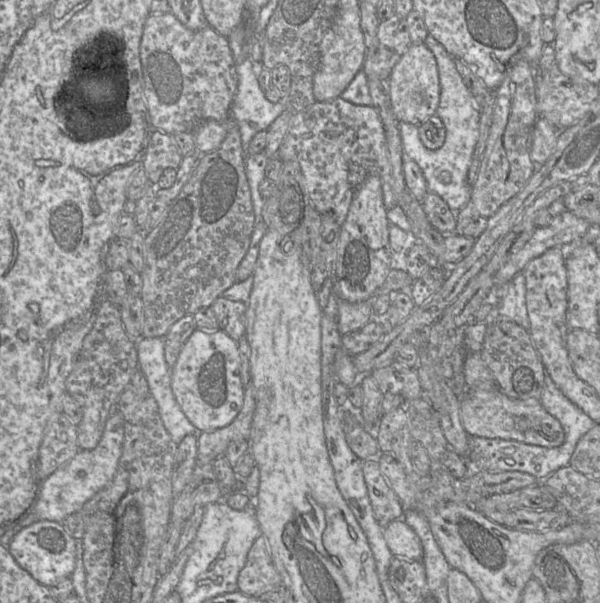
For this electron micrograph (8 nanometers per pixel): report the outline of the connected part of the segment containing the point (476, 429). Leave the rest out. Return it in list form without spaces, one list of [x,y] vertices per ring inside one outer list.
[[[465,389],[460,401],[460,418],[469,436],[515,440],[547,448],[560,446],[565,438],[560,422],[545,410],[540,399],[512,399],[499,389]]]

